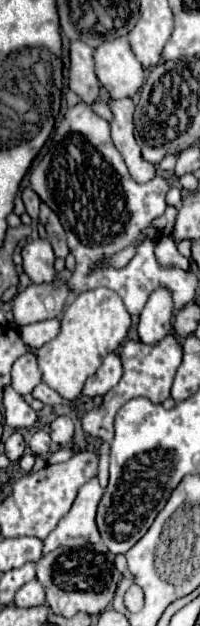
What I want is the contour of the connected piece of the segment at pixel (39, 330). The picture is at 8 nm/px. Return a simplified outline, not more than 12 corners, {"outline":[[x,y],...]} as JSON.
{"outline":[[45,320],[19,328],[31,350],[51,342],[61,330],[61,320]]}

